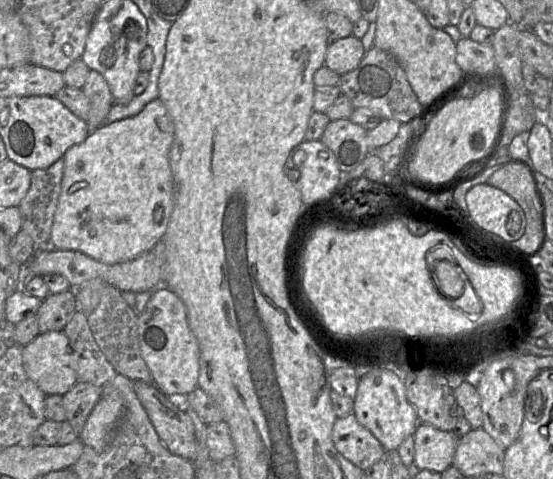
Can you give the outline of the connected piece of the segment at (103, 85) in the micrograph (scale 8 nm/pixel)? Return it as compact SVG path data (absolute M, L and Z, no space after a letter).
M96 70L89 71L82 90L90 101L90 110L86 122L92 131L103 124L114 100L106 79Z

